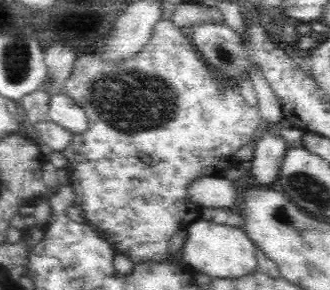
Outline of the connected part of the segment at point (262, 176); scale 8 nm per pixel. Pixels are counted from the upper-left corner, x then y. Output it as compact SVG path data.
M265 134L251 158L248 175L255 180L257 186L271 188L280 176L280 163L288 143L270 134Z

